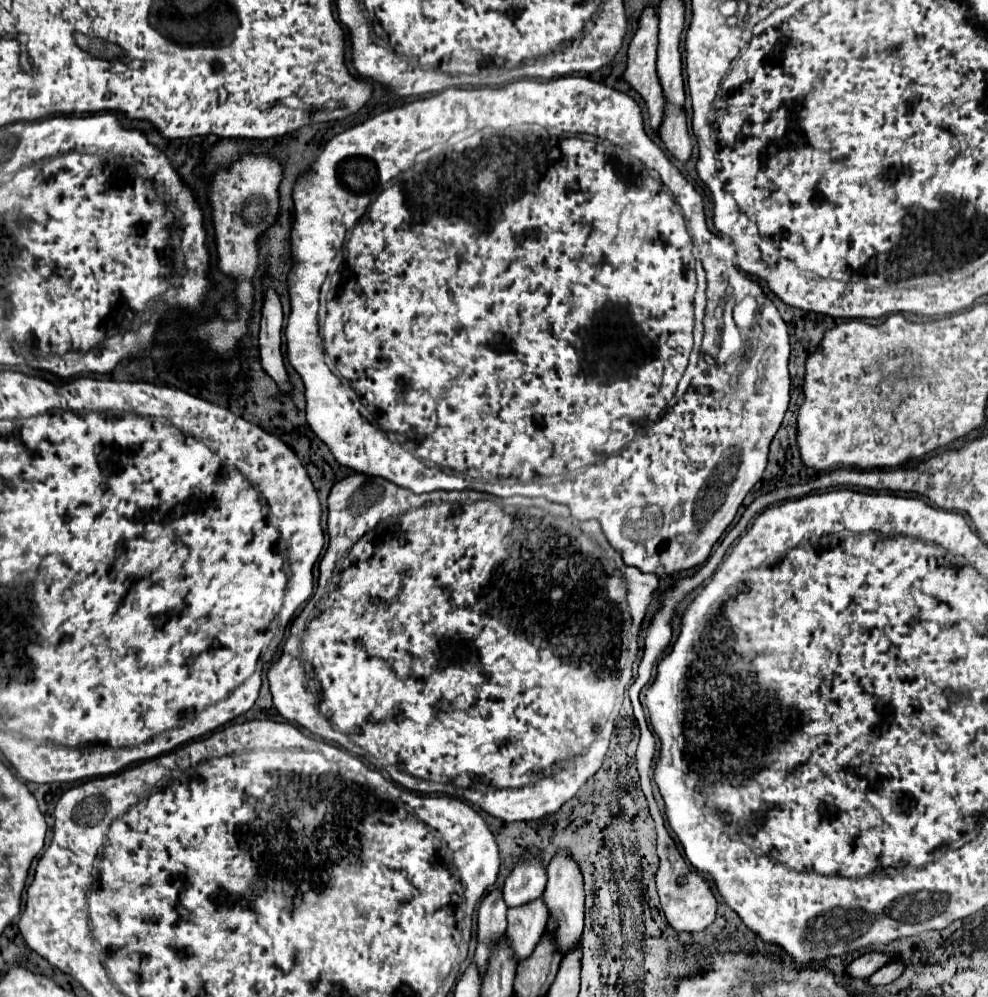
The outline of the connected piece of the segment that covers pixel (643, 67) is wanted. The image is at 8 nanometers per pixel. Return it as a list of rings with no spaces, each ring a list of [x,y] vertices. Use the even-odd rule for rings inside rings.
[[[648,5],[644,11],[642,11],[642,17],[638,21],[638,31],[634,35],[634,39],[630,41],[630,47],[628,47],[628,67],[626,67],[626,73],[624,73],[624,79],[644,97],[646,105],[648,105],[648,111],[650,111],[650,125],[652,129],[658,129],[660,125],[660,119],[662,119],[662,107],[666,103],[664,99],[664,93],[662,93],[662,85],[660,85],[660,77],[656,73],[656,51],[658,51],[658,15],[654,11],[656,7]]]

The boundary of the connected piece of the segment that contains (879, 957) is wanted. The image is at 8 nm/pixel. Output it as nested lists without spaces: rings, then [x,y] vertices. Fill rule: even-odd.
[[[866,953],[858,959],[854,959],[848,967],[846,967],[846,977],[856,981],[856,979],[868,979],[870,975],[874,975],[880,967],[884,967],[888,963],[888,957],[882,953]]]

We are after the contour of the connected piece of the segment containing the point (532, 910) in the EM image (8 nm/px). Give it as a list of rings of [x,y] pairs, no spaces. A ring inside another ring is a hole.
[[[542,897],[526,905],[508,909],[506,935],[510,937],[518,959],[526,959],[532,953],[532,947],[536,947],[540,935],[546,929],[546,921],[548,921],[548,907],[544,905]]]

